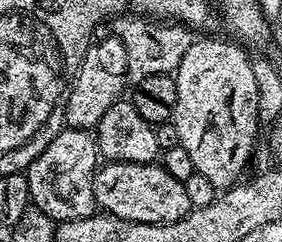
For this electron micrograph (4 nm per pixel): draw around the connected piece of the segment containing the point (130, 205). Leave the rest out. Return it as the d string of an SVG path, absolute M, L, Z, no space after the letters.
M109 162L98 167L93 178L93 196L97 200L98 209L104 210L108 215L144 224L170 224L183 218L191 210L185 182L179 178L171 178L165 167L157 162L151 164Z

